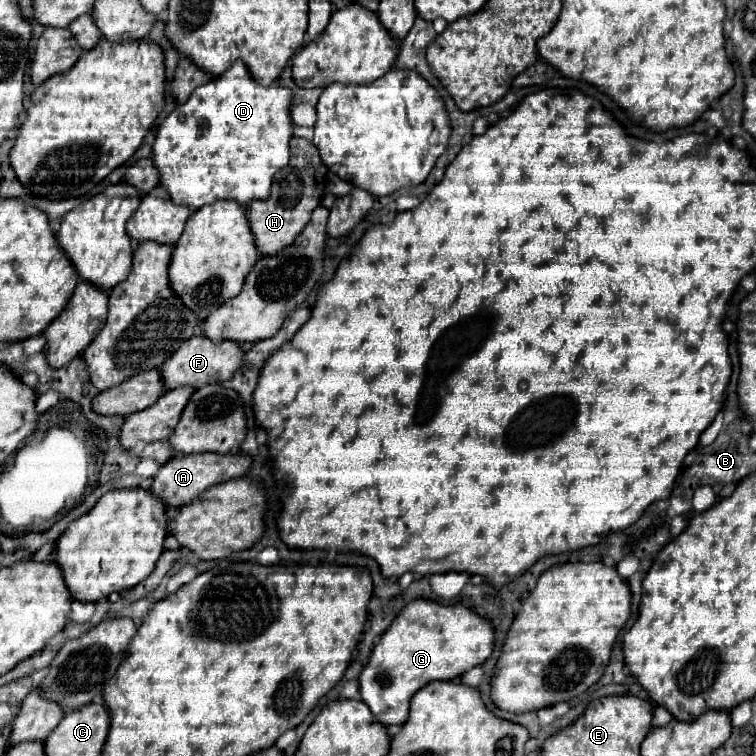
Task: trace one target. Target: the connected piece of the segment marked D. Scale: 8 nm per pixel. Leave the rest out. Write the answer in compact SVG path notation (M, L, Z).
M241 60L219 78L195 88L185 104L179 104L157 128L153 142L153 164L159 170L159 184L167 190L173 204L183 204L191 212L217 200L235 200L247 206L251 200L265 200L269 196L273 174L289 164L291 132L291 90L281 86L261 86L253 82L249 70Z

